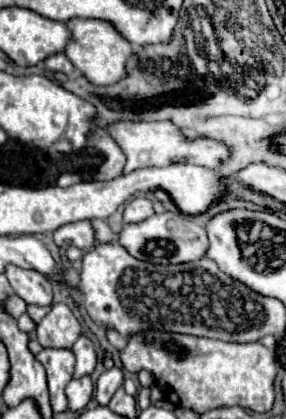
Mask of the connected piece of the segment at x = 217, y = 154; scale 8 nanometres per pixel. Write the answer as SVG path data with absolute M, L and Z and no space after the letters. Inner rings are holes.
M115 121L107 125L105 131L113 137L113 141L121 147L121 151L127 157L123 173L131 173L143 167L165 167L179 161L191 161L195 165L215 169L223 159L227 159L227 149L223 143L209 137L197 137L195 141L185 141L183 131L169 121L151 121L151 123L149 121Z

